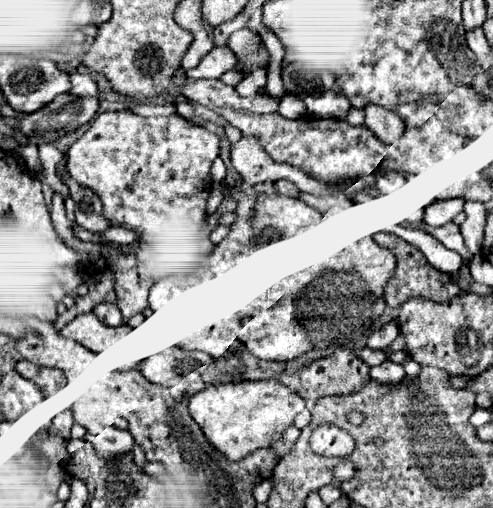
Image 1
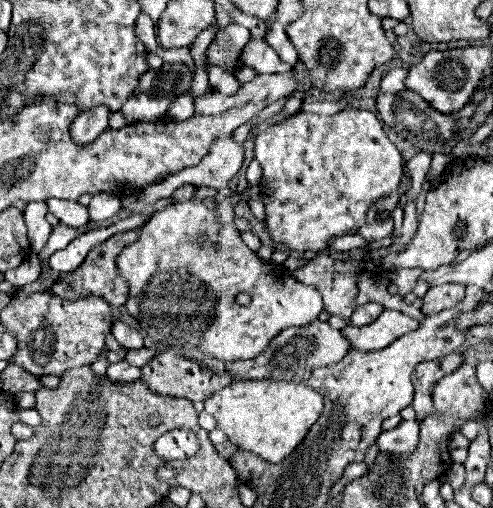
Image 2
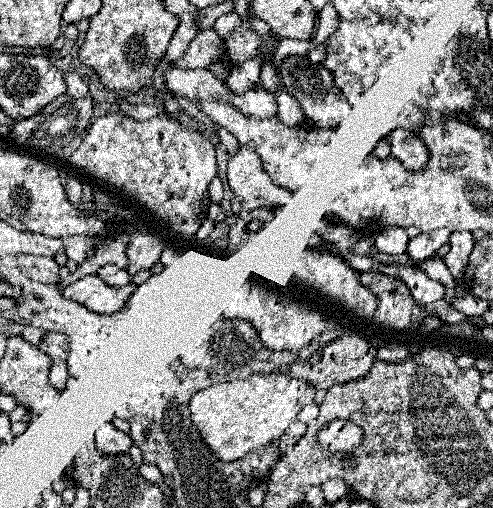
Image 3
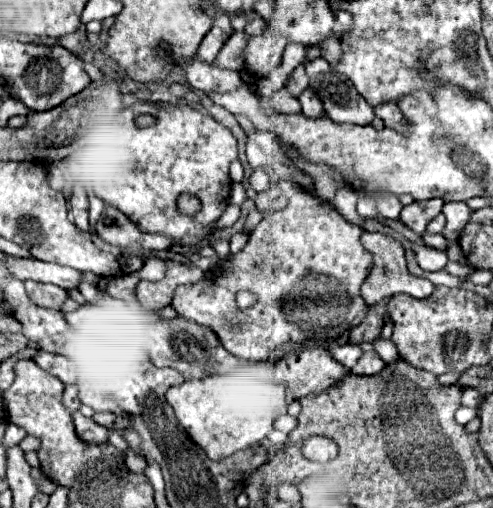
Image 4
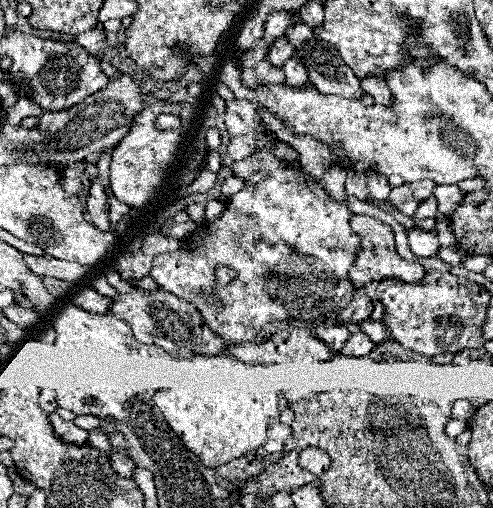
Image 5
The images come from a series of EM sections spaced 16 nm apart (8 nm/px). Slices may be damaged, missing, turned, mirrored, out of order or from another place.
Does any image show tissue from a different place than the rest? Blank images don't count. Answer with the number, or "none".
none

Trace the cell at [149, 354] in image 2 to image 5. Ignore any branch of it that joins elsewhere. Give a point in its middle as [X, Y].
[334, 336]

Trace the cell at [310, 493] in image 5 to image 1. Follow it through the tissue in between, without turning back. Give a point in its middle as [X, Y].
[331, 494]

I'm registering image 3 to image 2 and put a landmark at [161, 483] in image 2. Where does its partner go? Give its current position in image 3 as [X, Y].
[353, 475]

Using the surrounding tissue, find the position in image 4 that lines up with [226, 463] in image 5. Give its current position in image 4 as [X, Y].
[231, 454]

